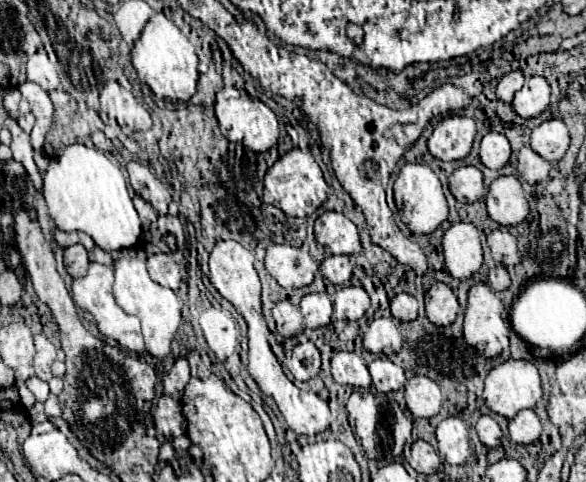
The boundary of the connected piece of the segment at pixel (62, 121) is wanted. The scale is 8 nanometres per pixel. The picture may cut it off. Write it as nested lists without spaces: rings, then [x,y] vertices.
[[[54,90],[49,96],[54,106],[55,125],[46,135],[46,155],[55,158],[67,146],[75,143],[94,147],[90,139],[92,133],[105,127],[98,113],[86,104],[77,102],[64,90]]]

